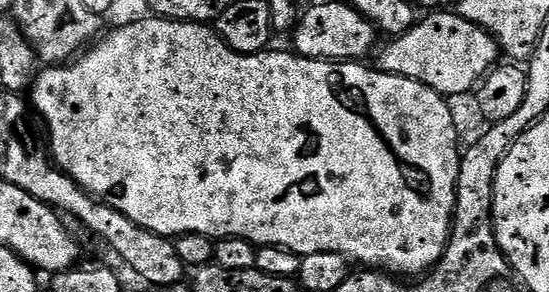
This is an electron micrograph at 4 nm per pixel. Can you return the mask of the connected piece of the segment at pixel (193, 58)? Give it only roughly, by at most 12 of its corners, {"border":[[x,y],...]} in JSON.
{"border":[[162,16],[29,102],[169,239],[423,276],[448,99]]}

